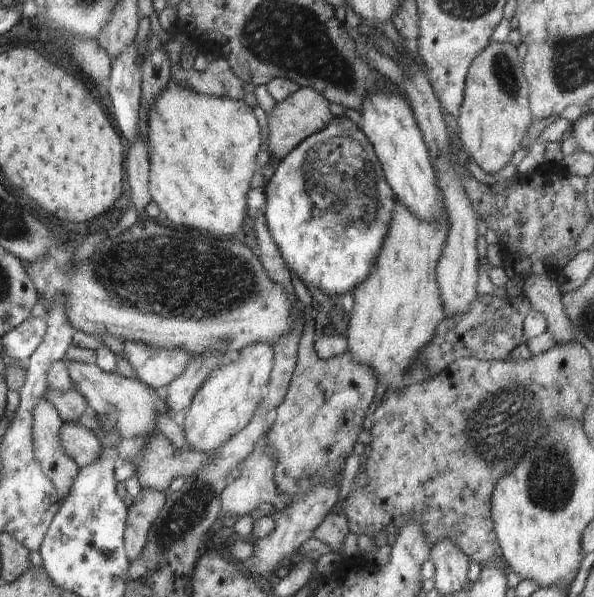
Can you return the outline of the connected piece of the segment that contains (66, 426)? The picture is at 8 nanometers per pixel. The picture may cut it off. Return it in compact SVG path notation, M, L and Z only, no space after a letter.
M64 421L58 437L60 448L79 467L87 466L100 455L101 445L98 438L81 423Z

